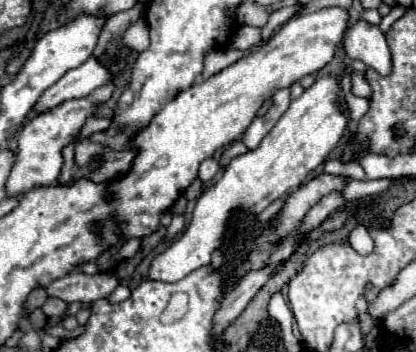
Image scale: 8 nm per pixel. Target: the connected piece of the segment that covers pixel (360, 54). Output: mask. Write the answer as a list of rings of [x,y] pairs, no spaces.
[[[358,21],[346,31],[344,49],[350,59],[360,59],[382,77],[390,75],[392,71],[392,55],[386,43],[386,35],[380,27],[370,25],[366,21]]]

